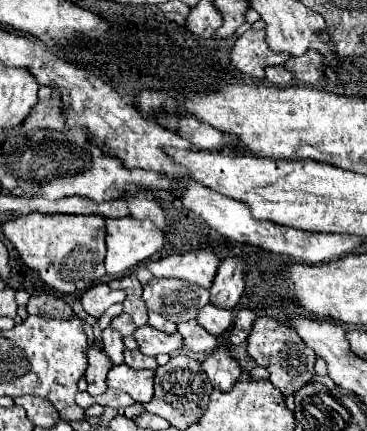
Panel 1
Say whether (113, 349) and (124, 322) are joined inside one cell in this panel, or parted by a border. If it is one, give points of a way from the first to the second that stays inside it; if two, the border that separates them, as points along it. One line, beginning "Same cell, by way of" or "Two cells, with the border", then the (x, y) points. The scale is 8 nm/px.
Two cells, with the border (110, 326), (115, 331), (118, 331), (118, 334), (122, 336)

